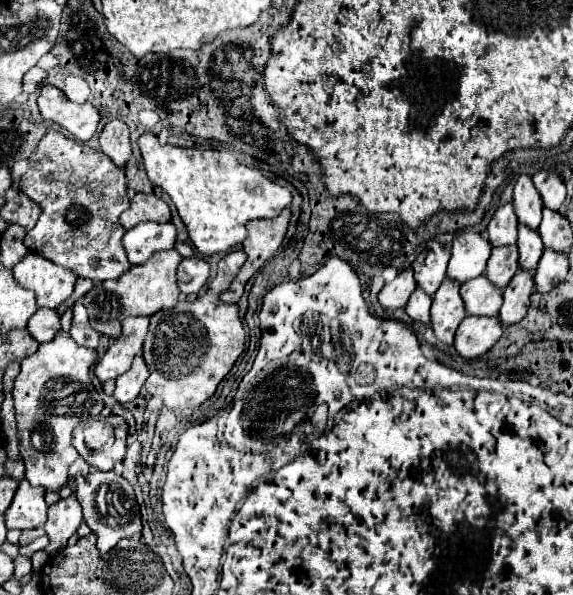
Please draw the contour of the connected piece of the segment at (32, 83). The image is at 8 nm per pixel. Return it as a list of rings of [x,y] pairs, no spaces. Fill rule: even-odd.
[[[31,68],[25,76],[23,76],[23,92],[25,94],[33,94],[35,90],[37,90],[37,84],[39,82],[43,82],[43,78],[45,78],[45,70],[41,70],[41,68]]]

